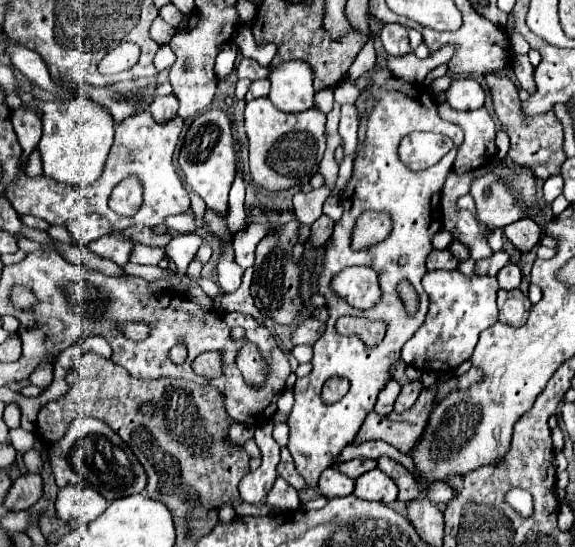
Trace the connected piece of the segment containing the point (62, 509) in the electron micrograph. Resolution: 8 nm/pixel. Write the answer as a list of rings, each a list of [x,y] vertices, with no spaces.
[[[64,487],[58,491],[56,515],[64,523],[76,519],[80,523],[94,521],[106,509],[106,499],[88,487]]]

